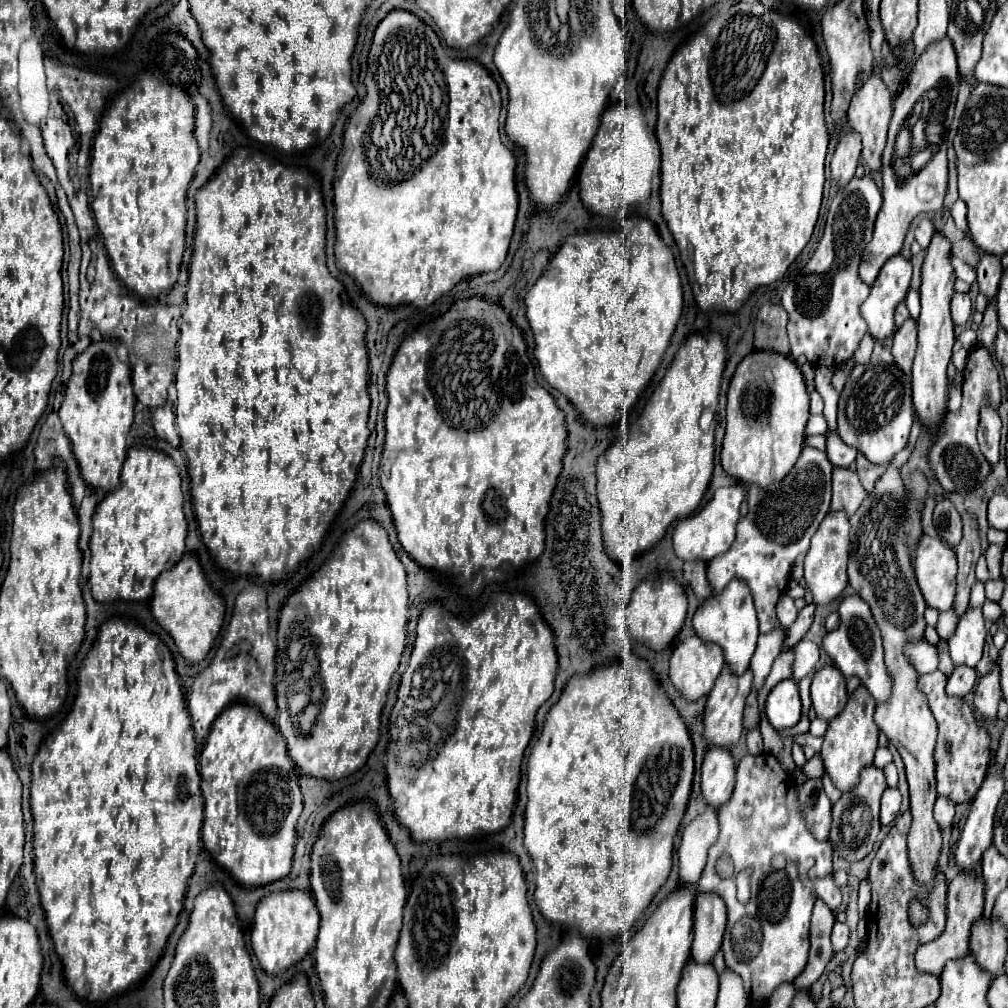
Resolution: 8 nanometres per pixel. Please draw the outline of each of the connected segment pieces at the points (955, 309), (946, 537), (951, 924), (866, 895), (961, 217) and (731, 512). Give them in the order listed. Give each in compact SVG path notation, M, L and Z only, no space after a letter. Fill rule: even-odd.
M955 293L953 295L953 301L951 301L951 315L953 315L953 323L959 327L959 325L965 325L971 317L971 311L973 311L973 305L971 305L971 299L969 295L965 293Z
M943 499L935 505L933 511L933 525L937 535L951 547L957 547L961 541L961 517L955 511L953 503Z
M961 871L949 885L947 885L947 925L945 931L921 945L915 953L915 963L917 969L931 973L931 975L941 975L943 965L951 959L961 959L969 953L969 929L973 921L977 921L983 915L983 895L985 895L985 881L979 873L975 871Z
M861 879L859 881L859 915L861 917L865 915L869 901L871 901L871 883L869 883L869 879Z
M957 199L955 201L955 205L953 205L953 209L951 209L951 215L953 215L953 219L955 219L955 225L963 231L963 235L969 239L969 231L967 231L967 219L965 219L965 215L967 215L967 209L965 209L965 203L961 201L961 199Z
M739 485L717 489L713 499L699 513L677 523L677 527L673 531L675 555L681 557L683 561L689 561L689 559L711 561L713 557L725 553L735 539L735 525L739 521L739 507L741 507L743 499L745 499L745 489Z

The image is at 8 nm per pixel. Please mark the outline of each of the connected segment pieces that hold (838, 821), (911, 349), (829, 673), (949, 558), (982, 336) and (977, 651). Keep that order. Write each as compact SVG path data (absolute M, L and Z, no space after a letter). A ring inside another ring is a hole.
M869 765L861 771L859 783L853 789L845 791L843 797L833 805L833 825L831 825L829 841L837 851L837 855L843 857L845 861L861 861L875 847L877 833L881 829L879 799L885 789L887 789L887 783L885 783L883 771L875 765Z
M909 317L895 331L893 347L891 347L895 363L905 373L911 373L911 363L913 363L913 357L915 357L915 347L917 347L917 323L915 323L915 319Z
M821 667L815 671L811 683L811 701L815 713L825 721L831 721L843 711L847 703L847 691L845 677L841 671L837 671L837 667Z
M923 535L915 551L915 577L919 577L919 589L925 597L925 603L937 611L949 611L955 601L955 575L957 575L957 557L955 551L945 547L939 539Z
M991 299L987 303L987 309L983 313L983 321L977 329L977 339L983 347L987 349L993 349L993 339L999 331L999 319L997 319L997 307L995 307L995 299Z
M977 581L971 589L969 607L961 615L957 631L953 633L953 637L947 639L949 655L955 665L975 667L981 661L983 645L985 645L985 637L987 637L985 619L981 613L983 601L985 601L985 585Z

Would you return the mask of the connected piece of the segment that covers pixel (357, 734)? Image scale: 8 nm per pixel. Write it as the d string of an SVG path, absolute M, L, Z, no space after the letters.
M363 519L341 537L329 559L281 607L275 655L279 705L275 723L287 741L289 757L303 773L335 781L365 765L379 741L381 709L405 649L407 605L405 567L395 555L387 531L379 521Z

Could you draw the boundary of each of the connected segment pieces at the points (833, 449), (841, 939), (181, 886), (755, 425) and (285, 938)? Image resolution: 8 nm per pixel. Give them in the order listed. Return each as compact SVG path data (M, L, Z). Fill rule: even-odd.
M829 435L827 437L827 457L835 467L849 467L855 461L857 453L845 443L841 443L839 435Z
M835 923L831 941L833 941L835 951L843 951L847 947L847 943L849 943L849 927L845 923Z
M109 617L97 631L95 643L77 671L77 695L73 707L65 721L55 729L39 747L31 763L31 811L35 821L35 875L37 889L41 895L41 905L47 915L47 925L55 951L63 961L63 973L71 989L85 1001L97 1003L107 1001L135 983L139 983L161 957L163 947L177 925L177 917L183 909L183 895L187 881L193 873L197 855L201 851L201 823L203 823L203 795L199 787L199 767L197 767L197 741L191 727L189 709L185 705L185 695L181 691L179 675L175 671L175 661L169 647L139 623L125 617Z
M753 351L739 365L727 391L727 427L721 449L721 465L725 473L743 483L767 487L781 481L795 465L805 439L805 423L809 417L809 395L803 375L793 359L775 351Z
M287 889L271 893L259 901L251 929L251 947L263 971L273 975L301 961L315 947L317 931L319 931L319 911L315 907L311 891Z

